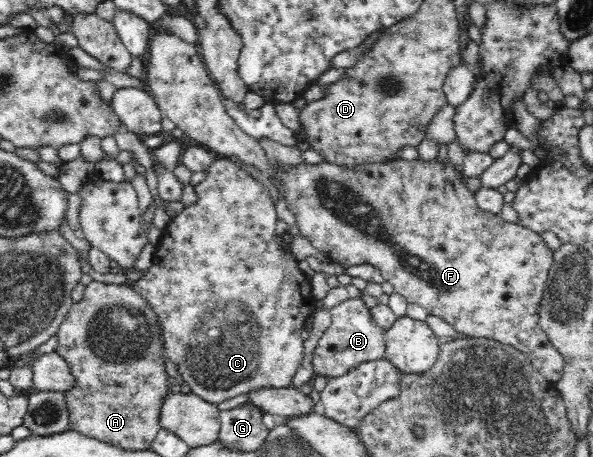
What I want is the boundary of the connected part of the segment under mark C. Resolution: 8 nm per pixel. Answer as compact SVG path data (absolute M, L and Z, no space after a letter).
M214 158L207 168L206 178L194 186L198 199L194 205L184 207L182 212L173 217L164 229L159 242L155 245L152 266L137 281L130 284L131 288L143 296L159 318L162 328L164 354L166 358L177 364L179 380L190 386L193 394L213 404L221 404L229 398L239 394L257 390L257 388L285 388L291 386L292 378L298 372L304 358L304 341L301 331L306 329L307 323L316 310L317 299L312 297L310 272L305 266L299 265L293 253L283 250L276 241L275 225L278 220L276 206L271 199L269 189L259 180L253 178L232 159Z

